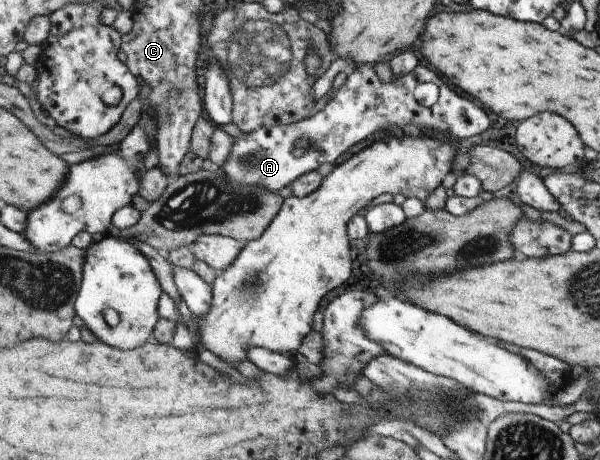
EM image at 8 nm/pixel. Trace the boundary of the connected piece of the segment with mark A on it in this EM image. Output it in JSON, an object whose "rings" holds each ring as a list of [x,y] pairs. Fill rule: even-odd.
{"rings":[[[372,65],[355,66],[346,76],[345,82],[330,98],[329,102],[323,106],[316,114],[305,117],[296,123],[281,124],[281,126],[260,126],[256,131],[243,133],[240,137],[235,137],[233,150],[227,162],[222,168],[226,180],[244,187],[259,187],[276,193],[283,186],[295,182],[297,178],[306,172],[315,171],[323,162],[335,164],[339,154],[343,154],[345,150],[349,150],[351,146],[369,140],[371,136],[375,136],[379,130],[383,128],[391,128],[391,126],[405,126],[405,124],[415,124],[421,130],[437,130],[437,132],[445,132],[453,138],[464,139],[468,142],[472,138],[477,140],[481,132],[485,132],[489,128],[489,120],[487,114],[473,104],[467,98],[461,98],[459,94],[455,94],[435,72],[425,68],[425,66],[417,65],[409,74],[395,77],[392,76],[392,82],[385,83],[379,81]],[[421,82],[433,82],[438,88],[438,98],[436,102],[429,106],[421,106],[413,97],[413,92],[417,88],[417,84]]]}

